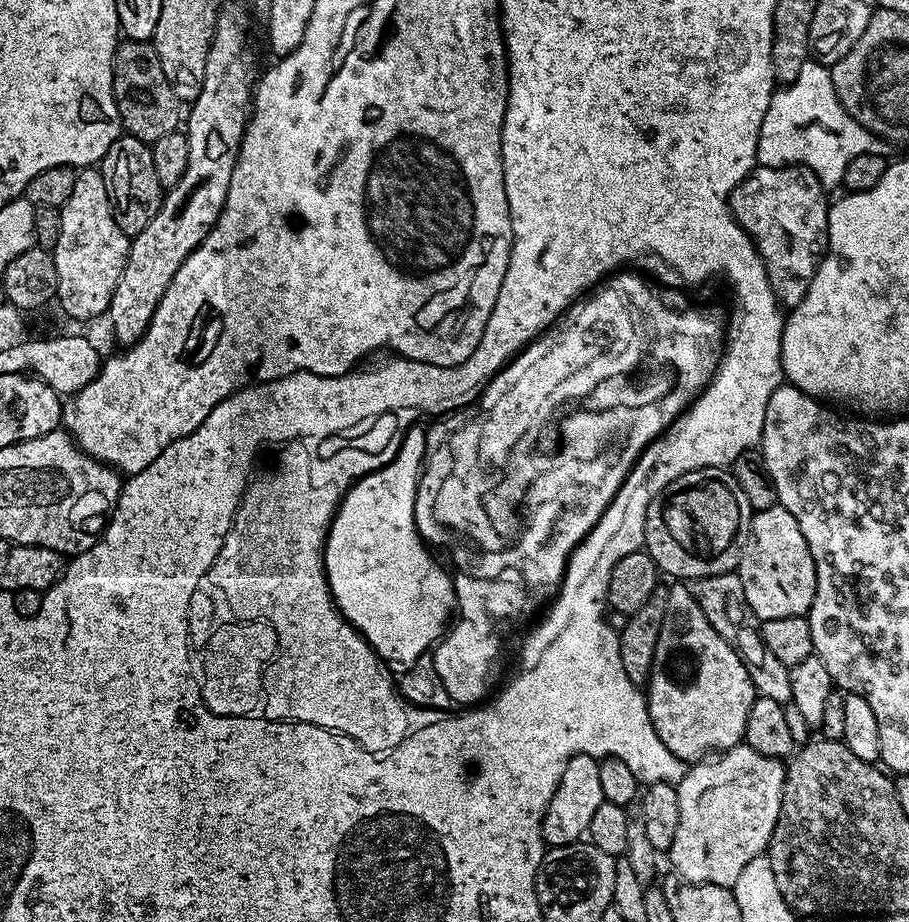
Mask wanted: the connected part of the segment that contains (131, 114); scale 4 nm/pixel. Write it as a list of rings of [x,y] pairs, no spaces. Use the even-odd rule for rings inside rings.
[[[124,38],[116,45],[116,53],[112,59],[112,93],[120,111],[123,131],[149,146],[158,138],[163,138],[164,135],[175,132],[181,127],[182,102],[174,94],[174,90],[170,90],[170,82],[166,82],[166,74],[162,71],[162,62],[158,62],[156,49],[149,41]]]

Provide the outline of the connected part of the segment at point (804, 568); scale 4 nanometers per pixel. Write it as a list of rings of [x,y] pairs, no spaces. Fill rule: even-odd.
[[[780,503],[753,515],[748,541],[740,551],[738,575],[757,621],[808,615],[816,593],[814,558],[810,546],[806,546],[806,534],[798,526],[798,518]]]

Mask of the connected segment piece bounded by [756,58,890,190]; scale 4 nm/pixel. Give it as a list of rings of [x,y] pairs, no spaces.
[[[809,59],[799,70],[794,82],[777,87],[770,98],[766,118],[758,138],[756,163],[762,168],[783,168],[786,164],[806,166],[820,179],[825,190],[840,188],[846,166],[858,154],[878,154],[887,157],[889,141],[866,130],[847,112],[834,90],[832,69]]]

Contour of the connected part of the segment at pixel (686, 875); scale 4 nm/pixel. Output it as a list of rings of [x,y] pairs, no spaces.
[[[743,742],[721,751],[715,758],[696,762],[685,771],[676,785],[678,794],[678,831],[674,842],[668,848],[667,859],[672,859],[675,875],[689,884],[713,884],[732,888],[738,882],[738,874],[746,870],[746,865],[754,858],[765,855],[774,826],[780,813],[780,795],[784,789],[785,765],[766,754],[758,754]]]

